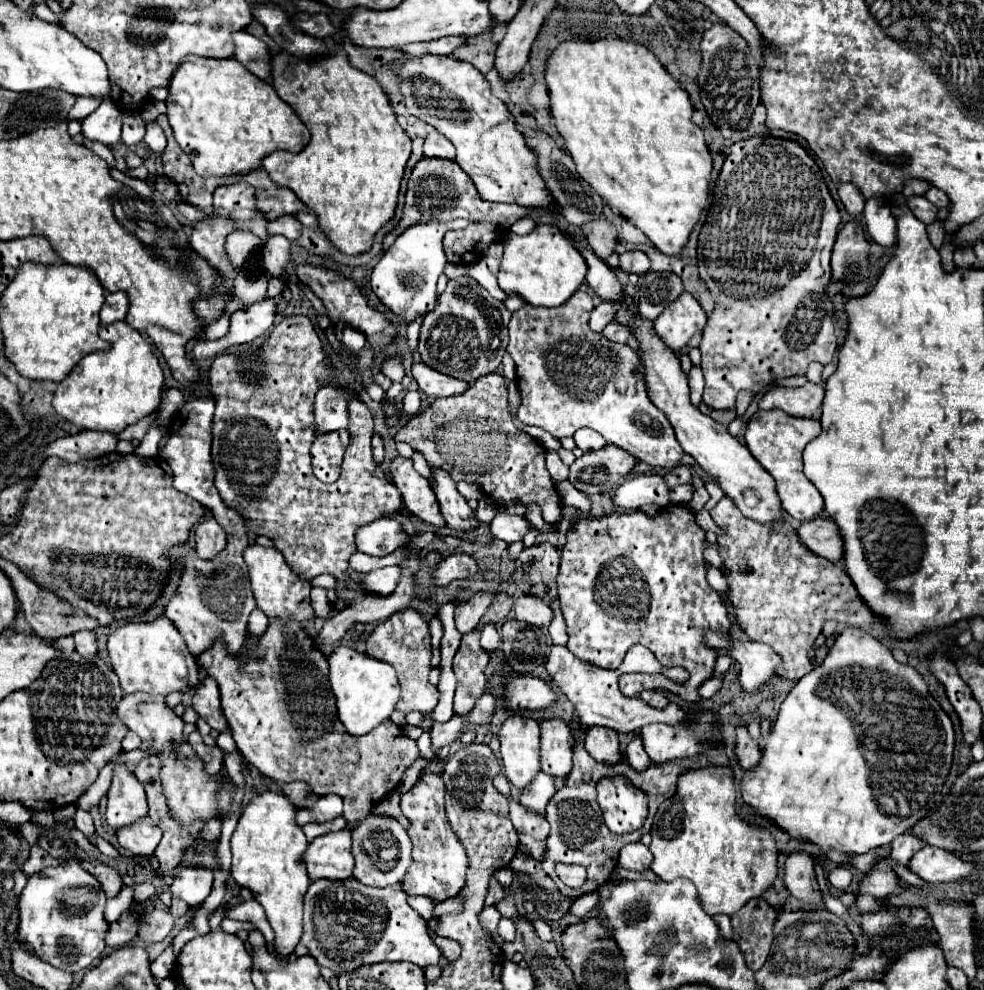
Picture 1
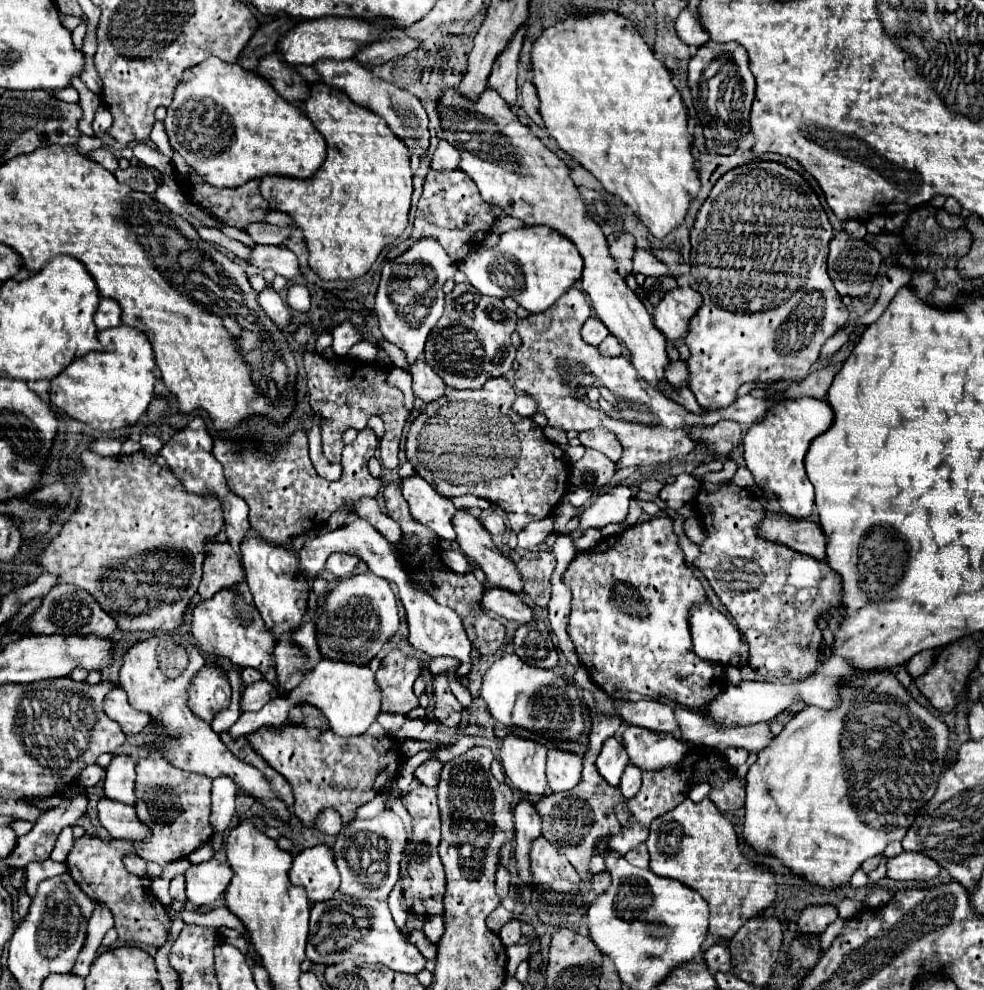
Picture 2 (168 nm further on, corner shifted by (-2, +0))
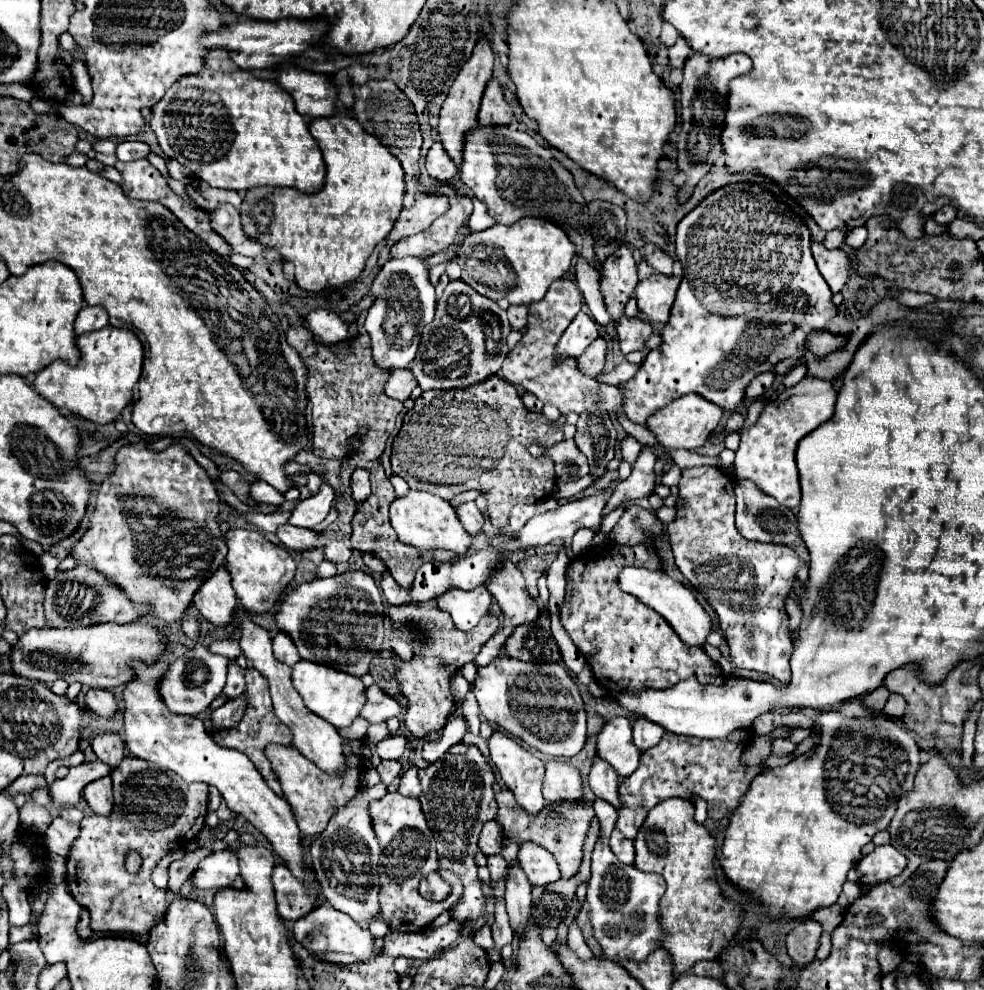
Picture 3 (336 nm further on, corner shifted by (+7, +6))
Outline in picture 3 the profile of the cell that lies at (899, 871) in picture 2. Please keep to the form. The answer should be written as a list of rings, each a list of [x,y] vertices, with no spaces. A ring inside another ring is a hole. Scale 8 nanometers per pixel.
[[[876,846],[866,858],[858,862],[858,882],[870,884],[870,882],[886,882],[892,876],[898,876],[906,868],[906,856],[898,852],[896,848],[888,846]]]

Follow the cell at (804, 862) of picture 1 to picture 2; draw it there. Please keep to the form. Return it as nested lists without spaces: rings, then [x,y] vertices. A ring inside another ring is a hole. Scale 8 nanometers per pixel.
[[[809,906],[801,912],[799,932],[809,936],[821,936],[825,928],[837,920],[837,910],[833,906]]]

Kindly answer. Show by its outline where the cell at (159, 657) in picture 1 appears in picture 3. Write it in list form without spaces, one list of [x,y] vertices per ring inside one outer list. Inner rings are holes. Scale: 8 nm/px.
[[[164,650],[154,664],[130,660],[132,680],[124,688],[124,728],[128,750],[136,758],[176,772],[186,782],[206,782],[210,786],[216,786],[228,808],[252,822],[252,826],[256,826],[272,842],[278,856],[282,856],[286,866],[292,868],[292,874],[308,882],[308,872],[304,870],[306,862],[300,848],[300,830],[288,802],[276,796],[272,788],[268,788],[246,754],[218,746],[212,740],[210,732],[204,728],[202,720],[168,712],[168,706],[164,704],[158,690],[160,680],[170,666],[170,658],[164,658],[164,654],[170,652]]]

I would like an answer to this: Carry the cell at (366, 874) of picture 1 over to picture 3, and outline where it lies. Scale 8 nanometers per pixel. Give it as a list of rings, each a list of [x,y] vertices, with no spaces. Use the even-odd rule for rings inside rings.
[[[382,784],[374,788],[360,788],[360,792],[332,816],[326,830],[310,844],[310,858],[312,858],[316,878],[322,886],[324,898],[336,910],[346,912],[356,922],[366,922],[372,936],[380,938],[380,936],[386,936],[386,932],[390,930],[388,924],[380,920],[380,910],[378,910],[380,880],[372,880],[370,874],[356,872],[356,866],[362,866],[362,870],[370,870],[370,872],[378,870],[376,862],[380,854],[380,844],[376,840],[376,832],[372,832],[372,818],[368,816],[368,804],[376,798],[376,794],[386,794],[386,788]],[[354,886],[364,886],[366,898],[352,898],[350,888]]]

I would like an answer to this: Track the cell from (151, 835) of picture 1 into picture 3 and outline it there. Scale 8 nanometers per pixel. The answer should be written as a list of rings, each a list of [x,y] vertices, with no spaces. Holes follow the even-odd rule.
[[[104,776],[104,778],[88,784],[84,788],[84,798],[86,798],[86,802],[88,802],[88,806],[94,814],[110,816],[112,814],[112,804],[114,804],[110,776]]]

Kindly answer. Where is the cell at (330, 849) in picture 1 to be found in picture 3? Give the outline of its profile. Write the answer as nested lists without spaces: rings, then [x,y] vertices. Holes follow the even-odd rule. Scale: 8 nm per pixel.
[[[284,864],[274,866],[272,884],[276,892],[276,904],[278,912],[284,920],[298,920],[304,914],[308,914],[316,906],[318,896],[318,882],[304,884],[296,876],[292,876],[292,870]]]

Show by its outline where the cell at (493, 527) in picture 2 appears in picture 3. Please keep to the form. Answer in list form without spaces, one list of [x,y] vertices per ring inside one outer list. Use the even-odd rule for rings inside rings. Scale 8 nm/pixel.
[[[466,502],[466,504],[460,504],[456,508],[456,514],[460,518],[460,522],[464,524],[466,532],[470,536],[476,536],[478,532],[482,532],[482,526],[484,526],[484,514],[474,506],[474,502]]]

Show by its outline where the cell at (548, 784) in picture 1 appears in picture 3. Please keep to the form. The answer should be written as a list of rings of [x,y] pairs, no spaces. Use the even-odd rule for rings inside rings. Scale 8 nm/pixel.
[[[518,860],[510,862],[508,874],[506,874],[504,900],[506,900],[506,910],[516,936],[522,934],[526,922],[530,920],[530,892],[532,892],[532,884],[528,884],[528,878],[524,876],[520,862]]]

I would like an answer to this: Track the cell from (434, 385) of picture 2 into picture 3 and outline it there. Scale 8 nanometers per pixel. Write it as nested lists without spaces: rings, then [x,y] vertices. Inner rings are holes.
[[[410,368],[396,370],[396,372],[392,372],[392,376],[390,376],[388,384],[386,384],[386,394],[390,398],[396,398],[396,400],[402,402],[402,400],[406,400],[412,394],[412,390],[416,386],[418,384],[416,384],[416,378],[412,376],[412,370]]]

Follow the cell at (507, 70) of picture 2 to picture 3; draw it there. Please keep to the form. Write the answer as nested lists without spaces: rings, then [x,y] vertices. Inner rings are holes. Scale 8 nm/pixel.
[[[492,78],[484,90],[478,120],[482,126],[486,126],[486,124],[510,124],[510,120],[512,120],[512,110],[504,98],[504,88],[496,78]]]

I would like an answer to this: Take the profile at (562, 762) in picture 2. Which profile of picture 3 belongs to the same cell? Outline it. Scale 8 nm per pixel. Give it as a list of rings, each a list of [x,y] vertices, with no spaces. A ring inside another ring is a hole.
[[[546,762],[544,774],[544,798],[546,802],[580,800],[582,798],[582,778],[580,770],[568,762]]]

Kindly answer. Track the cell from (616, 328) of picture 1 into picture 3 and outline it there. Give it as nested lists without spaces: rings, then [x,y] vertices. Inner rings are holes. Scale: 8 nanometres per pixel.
[[[598,336],[598,338],[586,348],[586,352],[578,358],[578,360],[580,360],[580,368],[582,368],[586,374],[590,374],[590,376],[598,374],[598,372],[604,368],[606,350],[608,350],[608,340],[602,338],[602,336]]]

